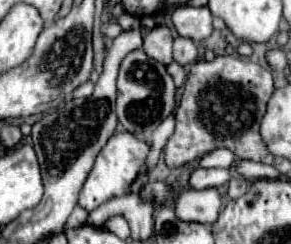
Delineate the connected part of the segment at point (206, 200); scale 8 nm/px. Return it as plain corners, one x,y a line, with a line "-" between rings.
183,189
175,201
175,217
181,221
213,223
219,217
221,197
215,189

